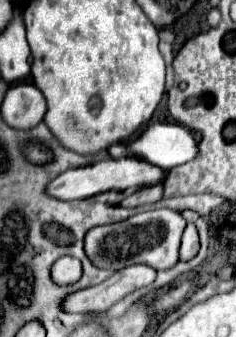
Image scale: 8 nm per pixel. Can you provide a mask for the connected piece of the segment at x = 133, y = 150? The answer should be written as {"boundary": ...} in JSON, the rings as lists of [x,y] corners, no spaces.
{"boundary":[[[151,122],[137,140],[115,144],[109,148],[109,154],[113,158],[141,158],[149,164],[159,162],[159,168],[169,170],[193,160],[197,156],[197,142],[181,124]]]}

